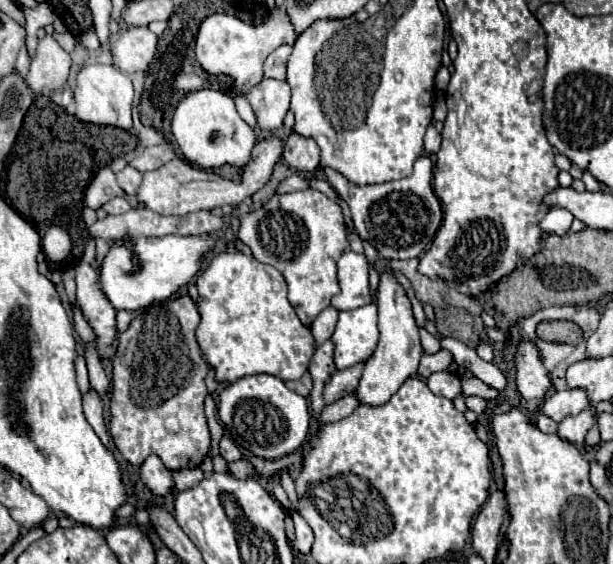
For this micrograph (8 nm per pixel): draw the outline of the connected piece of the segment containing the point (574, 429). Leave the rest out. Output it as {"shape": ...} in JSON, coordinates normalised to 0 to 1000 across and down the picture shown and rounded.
{"shape":[[[961,718],[958,725],[951,725],[945,736],[938,739],[925,739],[912,750],[912,775],[928,782],[928,785],[938,785],[938,789],[948,789],[954,782],[954,771],[958,764],[974,750],[974,739],[971,739],[971,722]]]}

